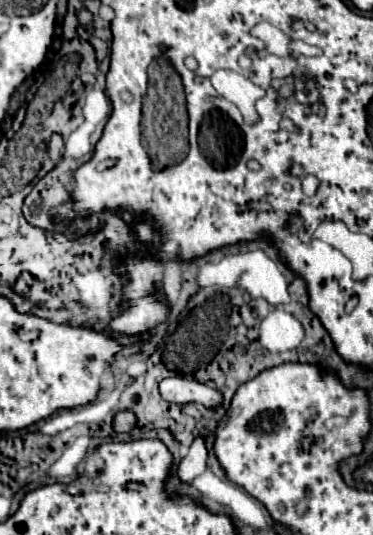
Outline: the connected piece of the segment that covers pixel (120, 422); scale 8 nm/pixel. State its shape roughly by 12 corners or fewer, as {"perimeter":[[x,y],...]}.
{"perimeter":[[122,411],[114,417],[116,433],[130,431],[136,423],[132,413]]}

